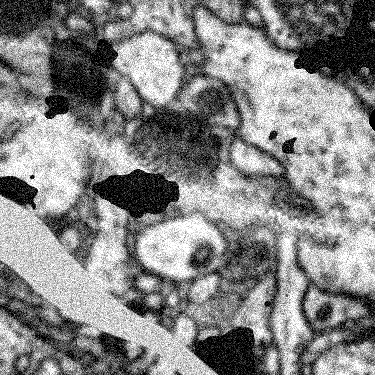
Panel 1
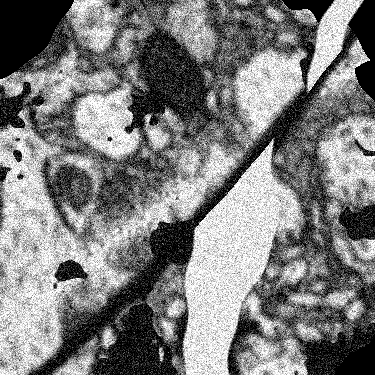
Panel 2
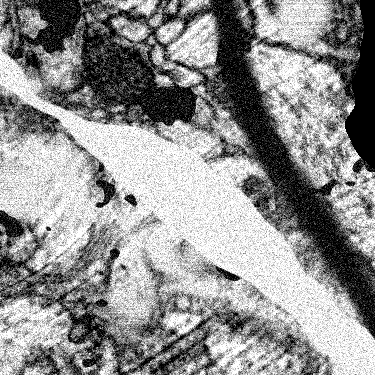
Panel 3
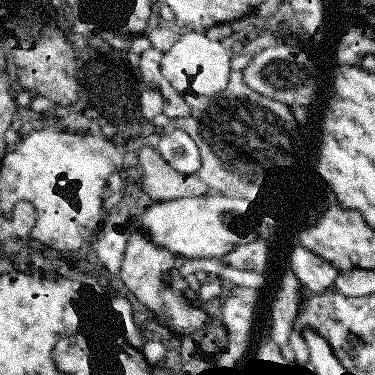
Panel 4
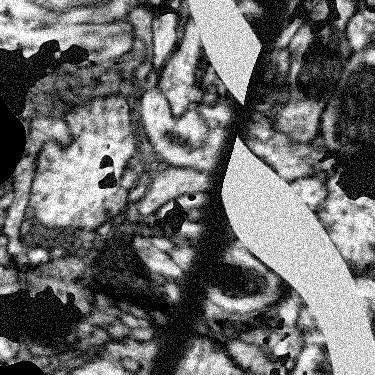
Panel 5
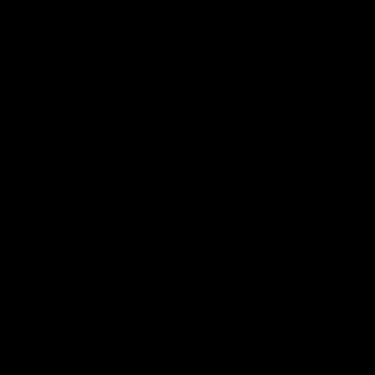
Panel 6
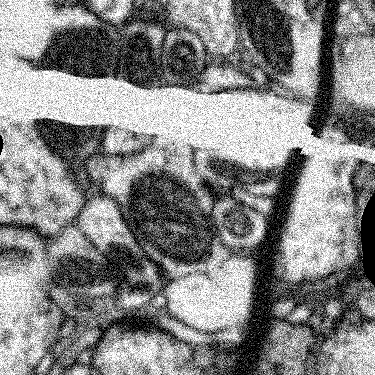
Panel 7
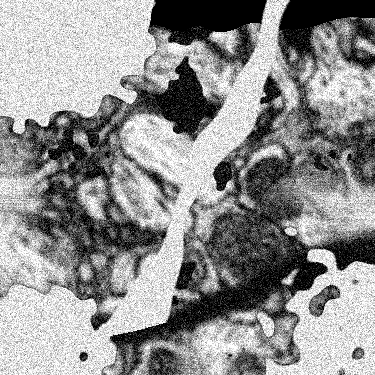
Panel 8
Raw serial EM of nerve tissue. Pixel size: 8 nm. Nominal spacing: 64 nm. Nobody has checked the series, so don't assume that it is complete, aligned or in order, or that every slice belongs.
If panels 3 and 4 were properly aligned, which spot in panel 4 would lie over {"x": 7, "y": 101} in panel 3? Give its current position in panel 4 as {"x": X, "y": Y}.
{"x": 21, "y": 108}

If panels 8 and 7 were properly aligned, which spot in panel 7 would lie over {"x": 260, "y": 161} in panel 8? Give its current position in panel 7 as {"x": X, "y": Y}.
{"x": 139, "y": 298}

